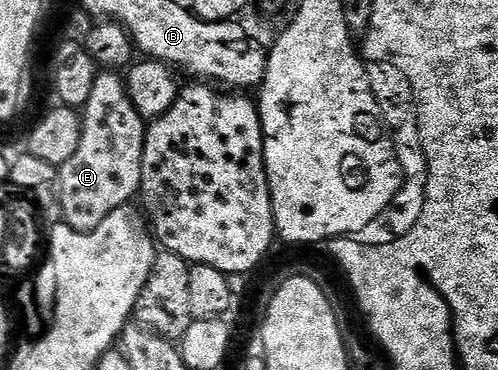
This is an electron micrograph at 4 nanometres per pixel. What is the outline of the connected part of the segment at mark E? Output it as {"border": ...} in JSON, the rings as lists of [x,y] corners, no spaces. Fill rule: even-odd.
{"border":[[[116,72],[97,73],[94,88],[90,88],[90,100],[82,108],[82,136],[78,140],[78,152],[58,168],[60,174],[60,210],[64,213],[63,225],[75,230],[93,230],[110,216],[110,212],[129,205],[131,198],[140,193],[142,180],[142,152],[146,120],[136,109],[124,87],[124,78]]]}

